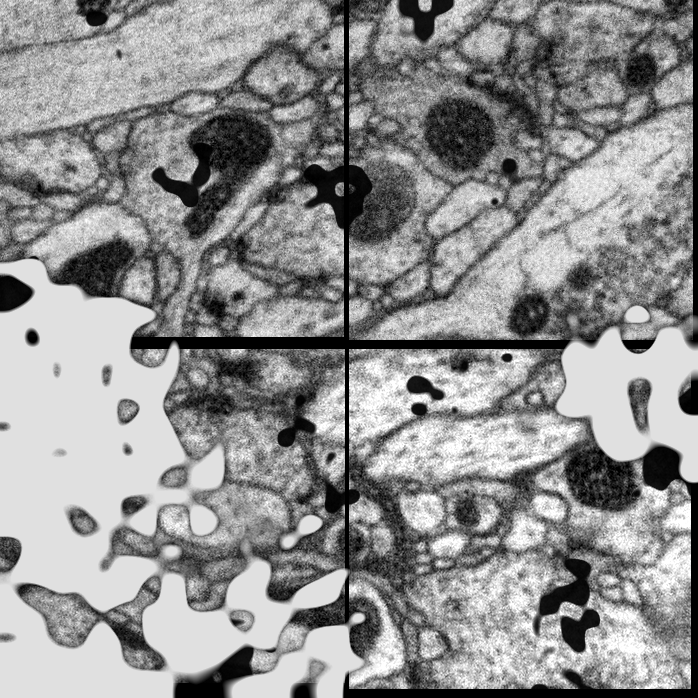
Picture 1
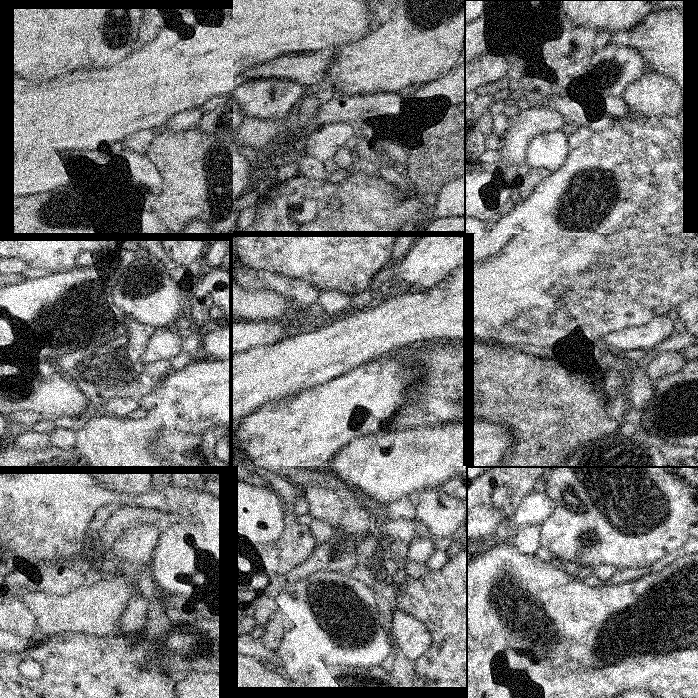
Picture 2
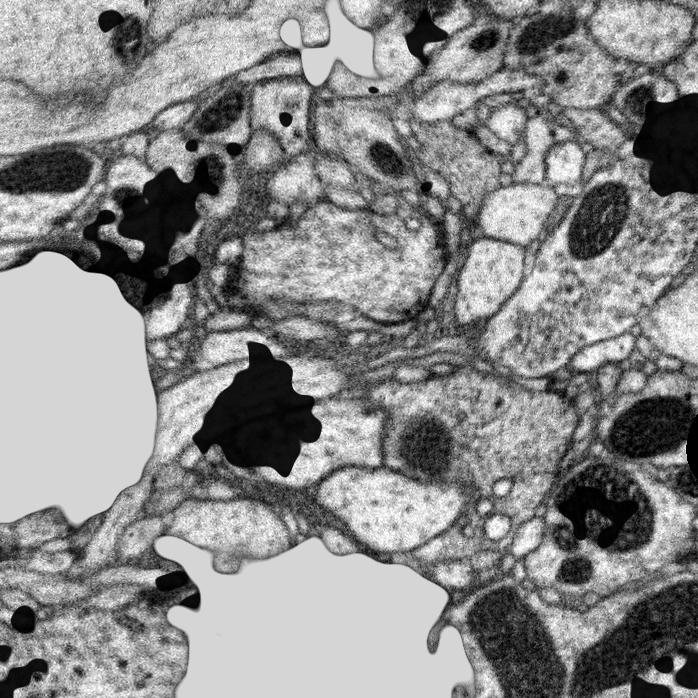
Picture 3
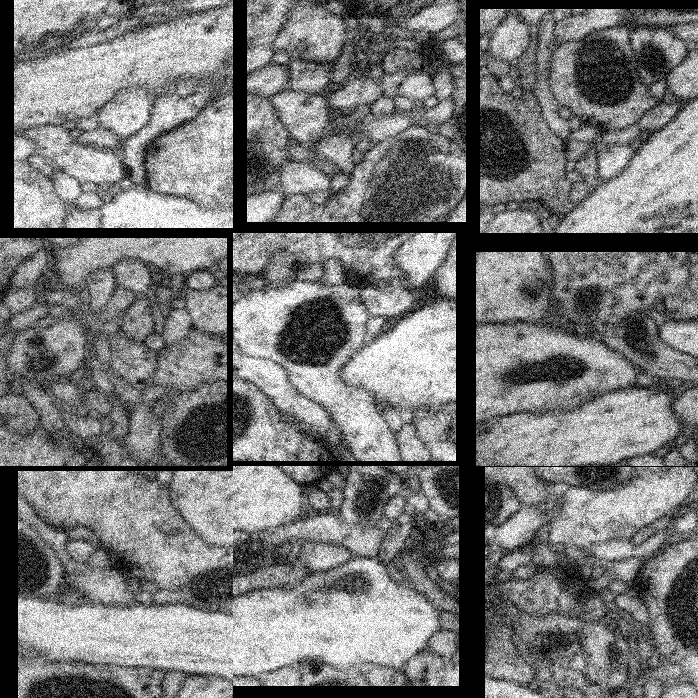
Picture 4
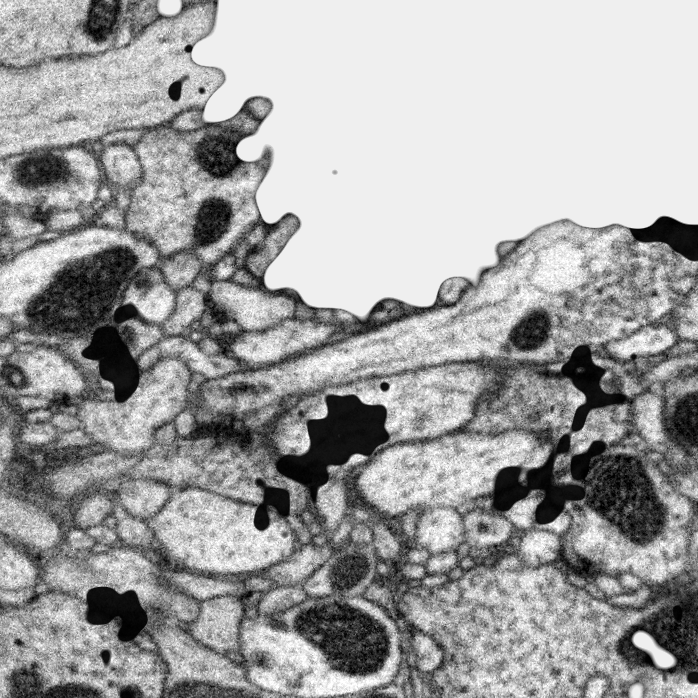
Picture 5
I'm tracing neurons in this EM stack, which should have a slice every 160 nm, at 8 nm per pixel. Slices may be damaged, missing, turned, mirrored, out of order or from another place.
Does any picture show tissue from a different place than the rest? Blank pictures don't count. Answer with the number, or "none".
none

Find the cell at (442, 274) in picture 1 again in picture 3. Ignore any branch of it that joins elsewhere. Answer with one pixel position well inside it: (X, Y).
(491, 276)

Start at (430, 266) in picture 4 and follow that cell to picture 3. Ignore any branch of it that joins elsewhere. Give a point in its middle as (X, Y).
(520, 215)

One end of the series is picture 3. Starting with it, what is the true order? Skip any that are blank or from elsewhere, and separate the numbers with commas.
3, 2, 5, 1, 4

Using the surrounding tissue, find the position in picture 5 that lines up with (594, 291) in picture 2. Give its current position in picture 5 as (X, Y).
(587, 307)

